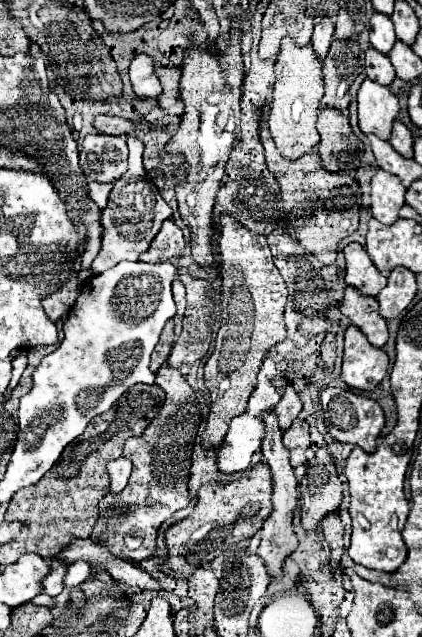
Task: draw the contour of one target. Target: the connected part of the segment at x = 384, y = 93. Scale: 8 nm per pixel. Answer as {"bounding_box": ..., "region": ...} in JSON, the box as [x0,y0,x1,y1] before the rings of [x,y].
{"bounding_box":[358,80,400,140],"region":[[[364,80],[358,90],[358,124],[364,134],[376,134],[382,140],[390,136],[390,124],[396,120],[400,110],[398,98],[388,86]]]}

